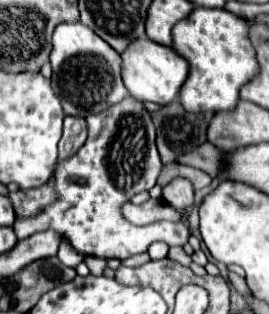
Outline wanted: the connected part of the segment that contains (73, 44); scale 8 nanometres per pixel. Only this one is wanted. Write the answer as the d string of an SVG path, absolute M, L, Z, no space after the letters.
M81 22L59 24L55 28L51 68L53 68L51 86L55 90L55 96L61 100L63 112L69 116L87 118L89 114L99 114L111 108L113 104L121 102L129 94L119 72L121 56Z

